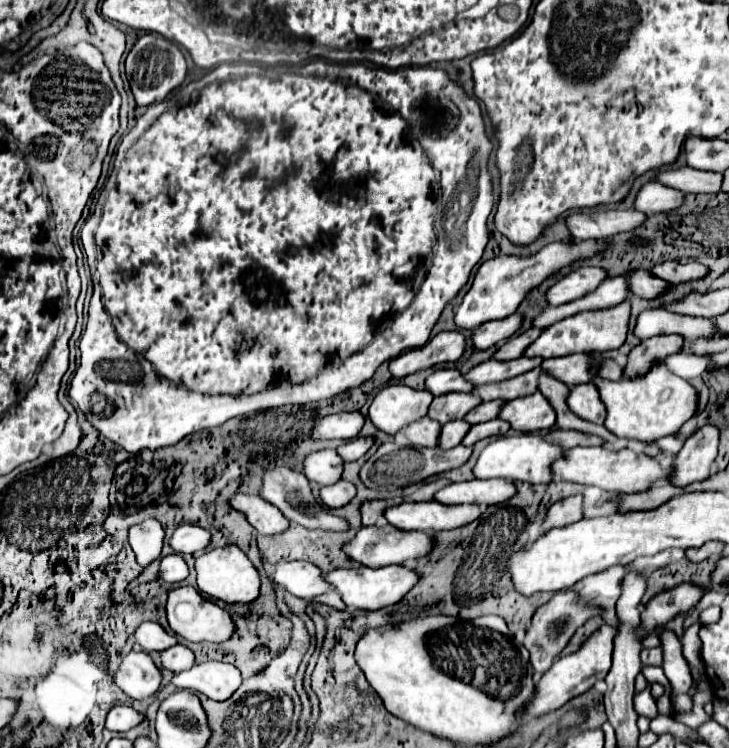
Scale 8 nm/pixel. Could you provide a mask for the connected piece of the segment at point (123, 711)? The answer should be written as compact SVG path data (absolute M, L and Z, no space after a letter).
M115 706L111 708L111 712L107 714L105 720L105 728L113 730L113 732L127 732L133 726L137 726L143 720L143 716L139 712L135 712L133 708L127 706Z

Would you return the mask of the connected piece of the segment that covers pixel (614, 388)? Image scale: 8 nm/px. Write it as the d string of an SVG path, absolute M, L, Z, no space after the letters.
M601 362L591 364L591 374L593 374L591 382L599 388L601 400L607 408L605 428L615 436L627 436L641 442L655 442L663 436L679 432L679 428L693 416L697 400L695 388L687 380L669 372L669 368L663 362L653 364L649 372L645 372L639 378L621 376L619 380L601 378L599 366Z

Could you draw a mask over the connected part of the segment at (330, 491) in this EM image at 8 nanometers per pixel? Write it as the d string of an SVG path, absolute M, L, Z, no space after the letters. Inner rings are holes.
M339 480L329 486L319 488L319 498L327 508L341 508L355 496L355 486L347 480Z

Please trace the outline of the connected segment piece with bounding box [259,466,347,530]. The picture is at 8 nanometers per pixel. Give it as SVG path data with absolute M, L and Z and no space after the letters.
M271 466L271 468L267 468L261 474L261 490L259 490L259 496L263 500L271 502L273 506L277 506L287 520L293 520L293 522L297 522L297 524L301 524L305 528L347 530L347 522L343 518L331 516L331 514L327 514L327 512L321 510L321 504L317 504L317 498L311 492L309 480L301 472L295 472L291 468L285 468L285 466Z

